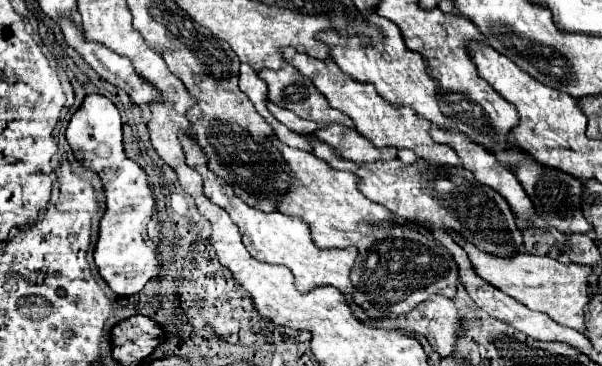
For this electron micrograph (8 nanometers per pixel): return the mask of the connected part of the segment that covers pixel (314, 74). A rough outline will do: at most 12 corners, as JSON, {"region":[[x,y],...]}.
{"region":[[282,49],[330,107],[346,113],[374,147],[412,149],[460,165],[434,143],[430,123],[392,105],[374,85],[354,81],[332,61]]}

